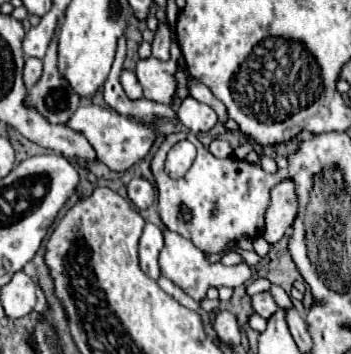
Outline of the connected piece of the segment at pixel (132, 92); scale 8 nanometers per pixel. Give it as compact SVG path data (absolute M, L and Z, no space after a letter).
M125 69L121 73L121 85L123 85L127 97L131 97L131 99L141 99L143 97L143 89L141 89L141 85L139 85L139 81L137 81L133 71Z

